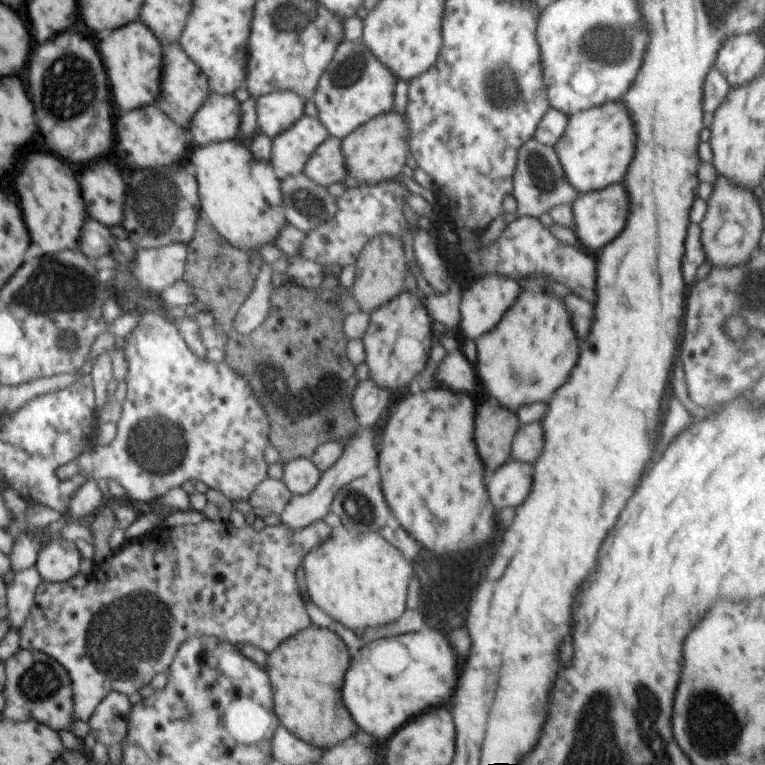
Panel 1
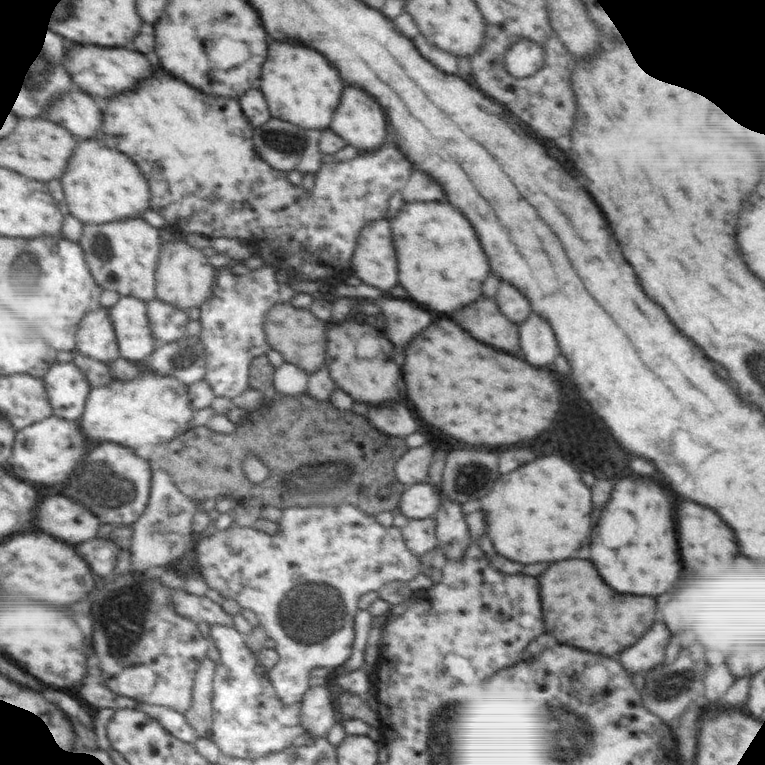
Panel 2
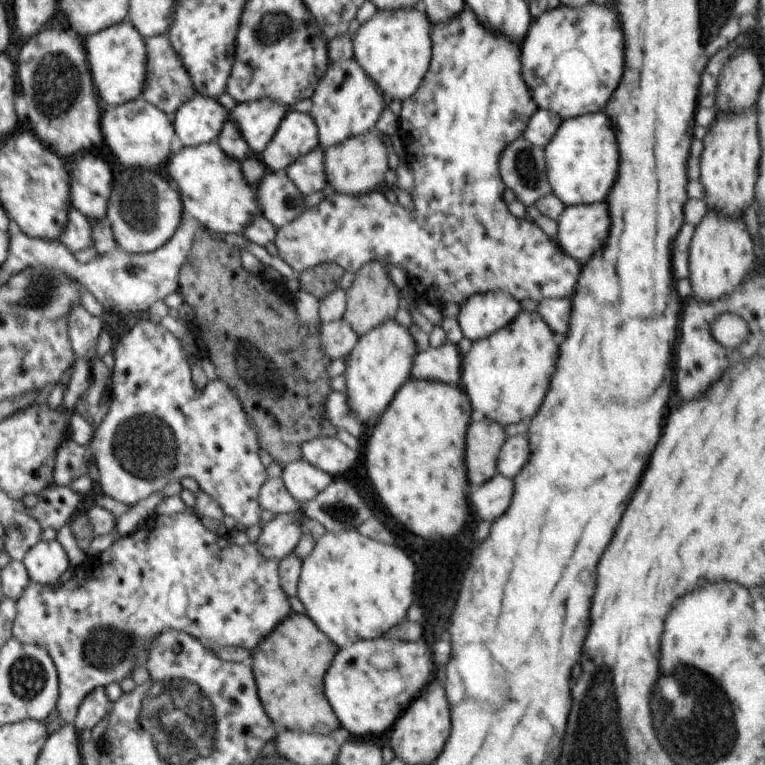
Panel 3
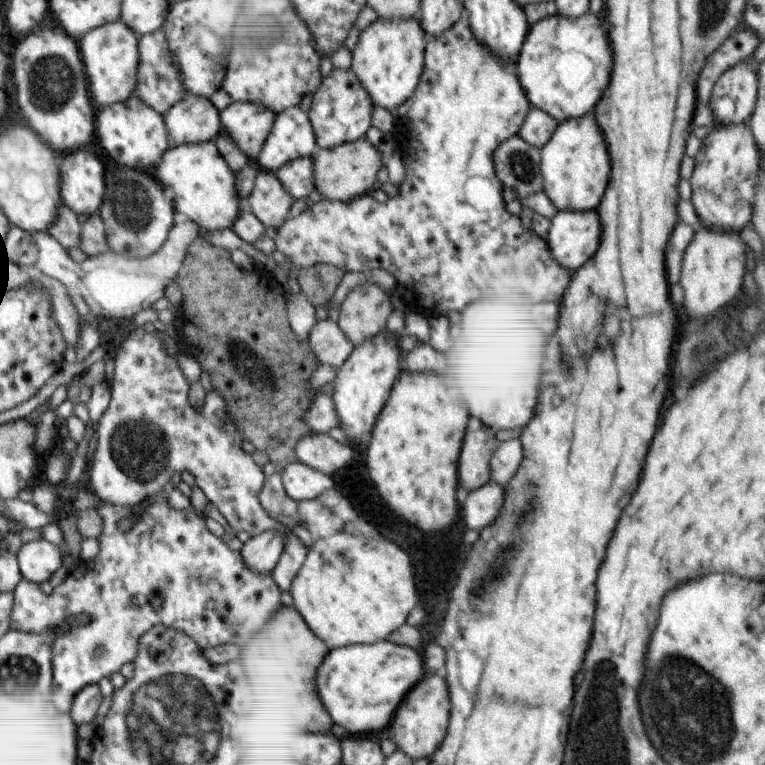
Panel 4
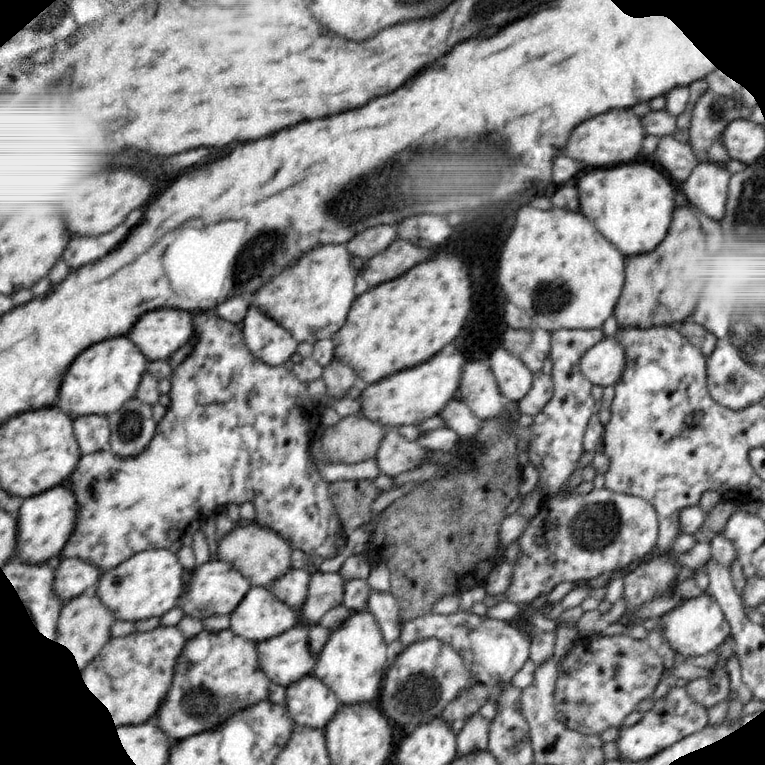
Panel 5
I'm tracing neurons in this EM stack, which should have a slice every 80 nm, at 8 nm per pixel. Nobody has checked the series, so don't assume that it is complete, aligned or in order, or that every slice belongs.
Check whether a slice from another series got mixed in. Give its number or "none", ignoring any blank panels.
none

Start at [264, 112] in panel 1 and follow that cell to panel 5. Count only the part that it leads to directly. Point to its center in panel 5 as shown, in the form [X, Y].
[285, 658]

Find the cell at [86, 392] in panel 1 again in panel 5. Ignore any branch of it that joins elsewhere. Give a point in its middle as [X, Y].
[696, 626]

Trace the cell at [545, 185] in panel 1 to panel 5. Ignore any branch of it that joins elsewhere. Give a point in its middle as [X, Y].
[132, 426]

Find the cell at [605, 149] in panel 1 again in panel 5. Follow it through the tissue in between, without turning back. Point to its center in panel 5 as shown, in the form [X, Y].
[100, 379]

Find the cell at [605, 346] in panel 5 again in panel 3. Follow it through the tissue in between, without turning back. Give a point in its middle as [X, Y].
[280, 537]

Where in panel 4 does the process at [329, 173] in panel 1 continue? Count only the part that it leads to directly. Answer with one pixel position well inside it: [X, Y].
[297, 177]

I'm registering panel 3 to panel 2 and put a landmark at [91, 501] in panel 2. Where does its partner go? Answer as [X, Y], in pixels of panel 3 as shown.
[126, 200]

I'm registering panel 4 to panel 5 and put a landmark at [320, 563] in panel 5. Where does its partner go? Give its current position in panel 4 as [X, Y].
[286, 218]

